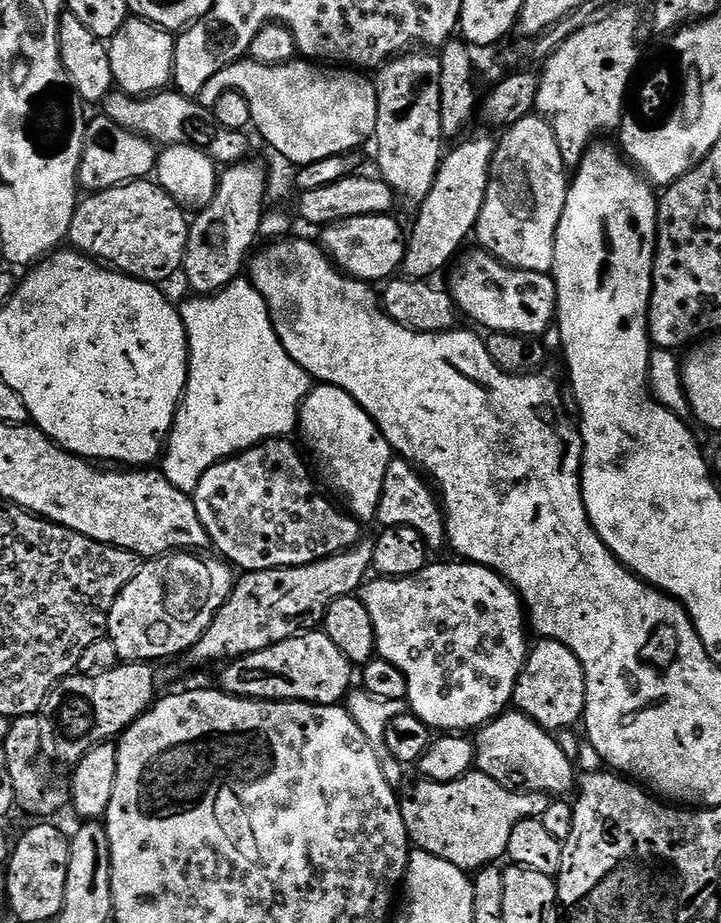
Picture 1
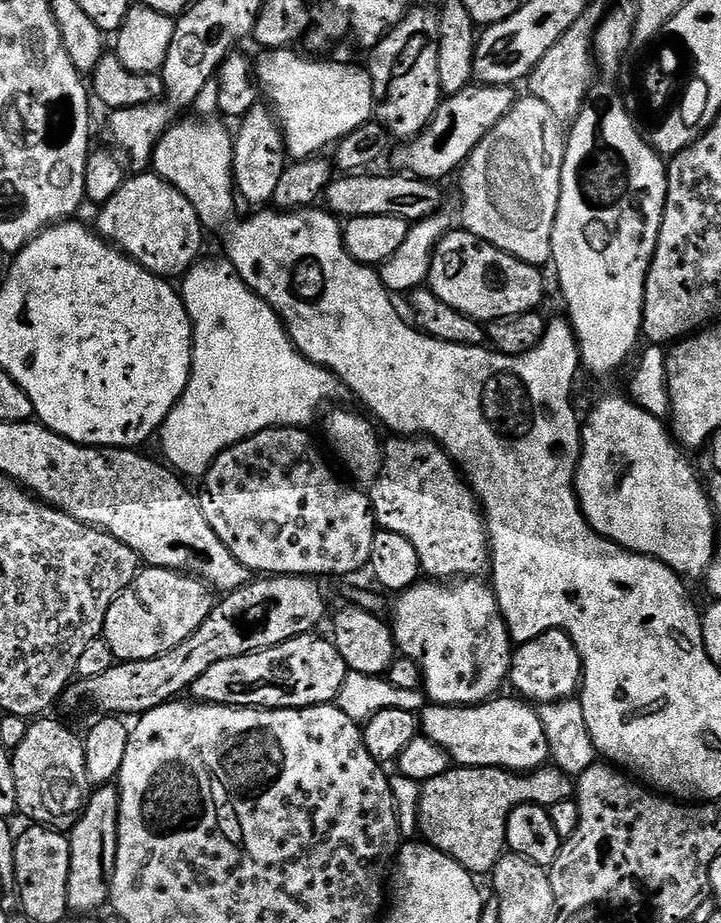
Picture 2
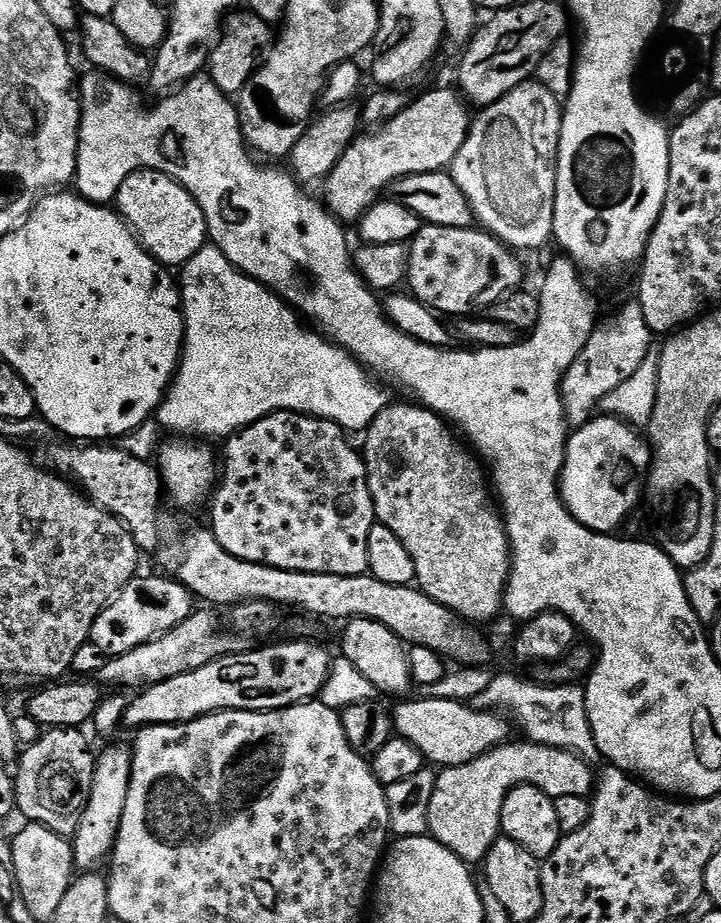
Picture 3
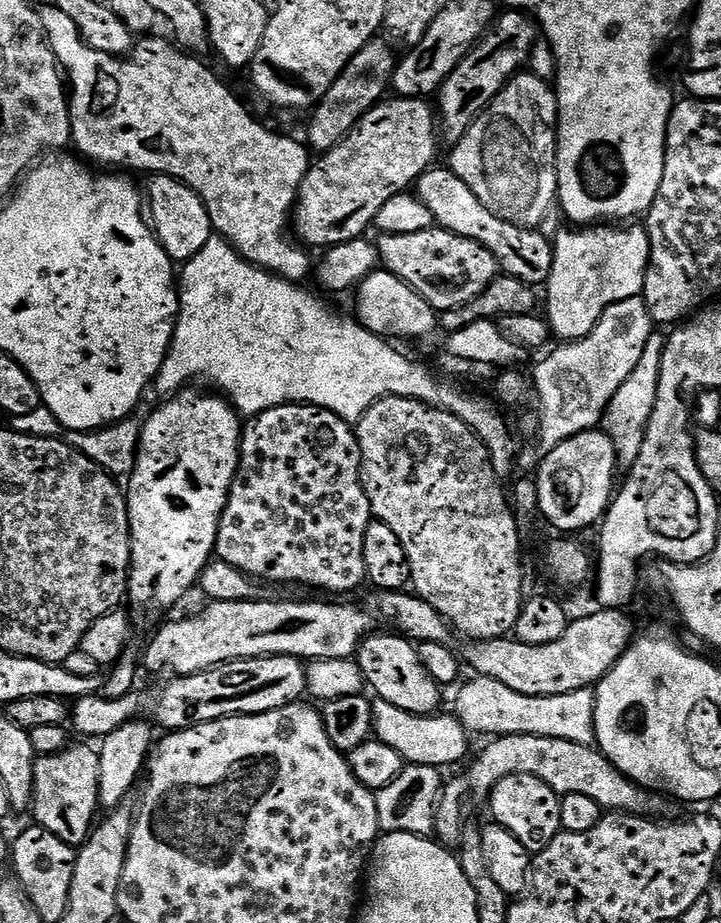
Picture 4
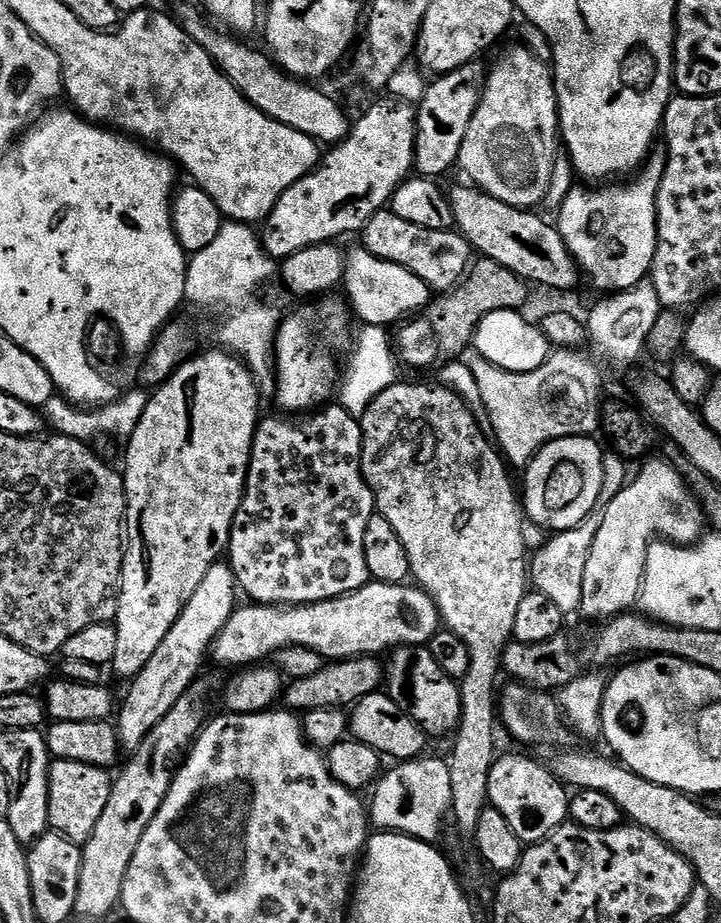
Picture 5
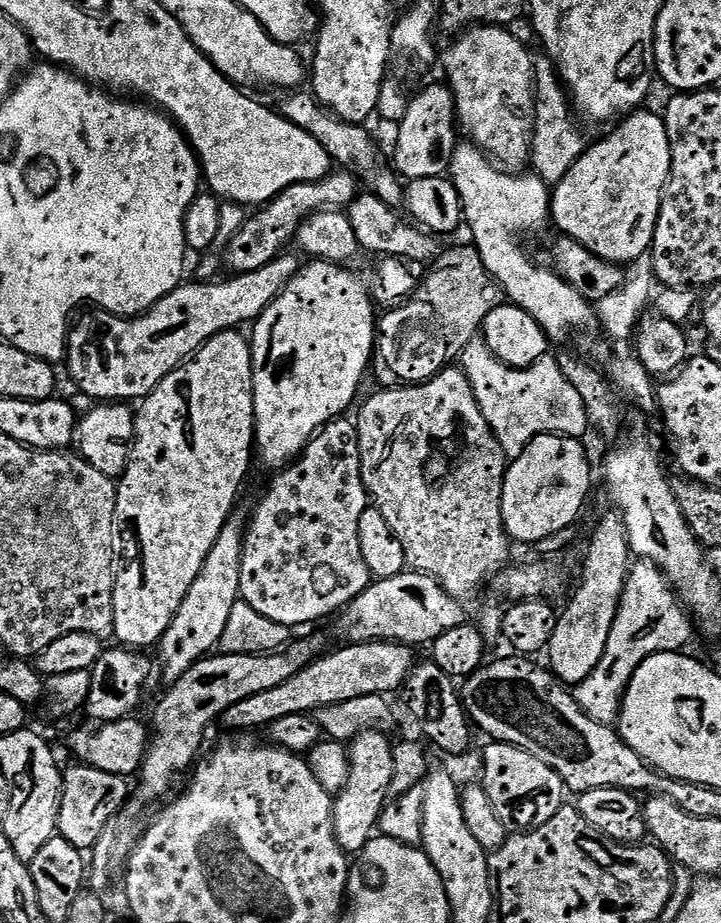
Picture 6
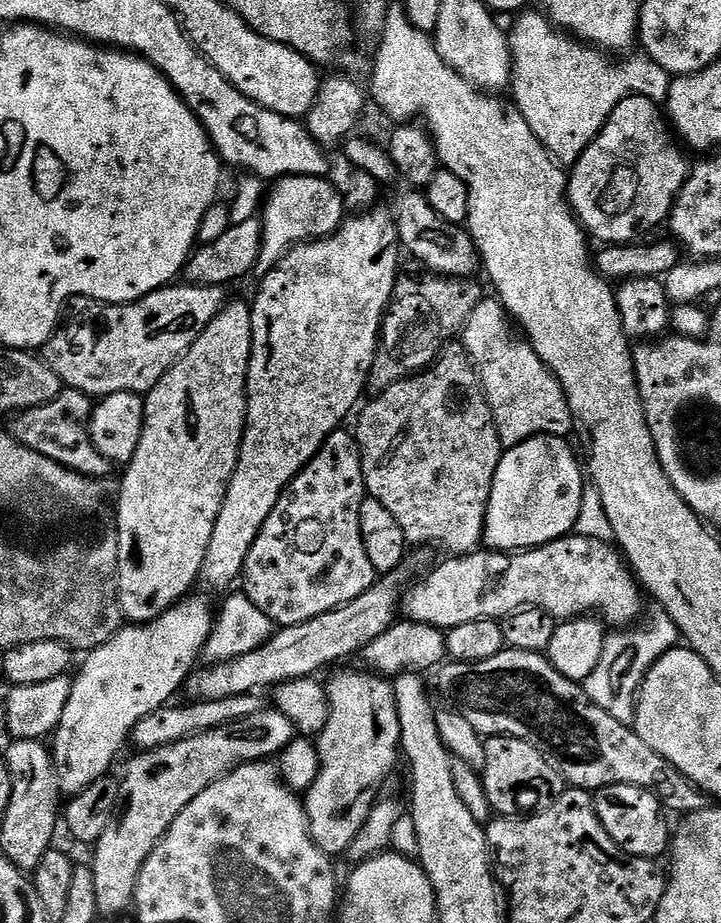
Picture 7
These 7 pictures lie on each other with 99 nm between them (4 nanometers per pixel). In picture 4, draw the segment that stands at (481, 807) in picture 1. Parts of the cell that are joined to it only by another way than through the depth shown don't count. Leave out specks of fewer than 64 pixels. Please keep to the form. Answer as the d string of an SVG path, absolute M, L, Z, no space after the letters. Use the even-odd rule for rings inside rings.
M534 734L498 736L489 739L485 744L488 745L481 750L480 757L473 762L472 769L468 772L468 784L464 780L452 780L443 785L440 802L436 806L434 836L445 846L459 845L460 835L464 833L468 788L487 797L492 787L502 782L502 778L510 778L510 774L530 774L534 778L542 778L542 782L546 782L546 786L550 786L550 790L554 790L560 797L586 794L586 798L594 798L601 810L609 813L631 812L634 816L651 817L653 814L660 814L666 803L663 795L641 788L630 777L619 772L595 746L582 746L578 742L566 742L562 738L546 738Z

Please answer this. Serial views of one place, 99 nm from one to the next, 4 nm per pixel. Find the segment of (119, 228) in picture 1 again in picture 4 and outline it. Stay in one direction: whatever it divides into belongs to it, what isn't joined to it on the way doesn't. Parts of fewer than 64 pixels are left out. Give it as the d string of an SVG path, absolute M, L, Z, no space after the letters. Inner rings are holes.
M153 175L146 188L146 212L150 217L153 232L161 246L173 262L183 262L194 258L214 234L212 219L200 195L190 190L180 180L172 176Z

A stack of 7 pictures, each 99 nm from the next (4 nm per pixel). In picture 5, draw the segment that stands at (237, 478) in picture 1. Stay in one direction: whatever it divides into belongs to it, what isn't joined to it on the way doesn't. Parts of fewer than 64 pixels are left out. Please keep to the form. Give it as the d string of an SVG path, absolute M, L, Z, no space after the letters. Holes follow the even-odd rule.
M332 402L319 410L313 410L303 418L284 418L288 420L261 419L256 426L250 466L246 486L242 494L242 502L238 506L238 514L234 514L234 522L230 530L230 538L226 549L226 563L232 569L239 591L249 597L249 601L258 604L274 604L277 606L295 606L297 604L317 604L323 600L333 600L344 596L347 592L357 592L370 577L366 566L366 522L377 515L376 499L370 486L364 481L364 472L360 469L362 458L362 442L364 435L357 417L350 415L339 403Z

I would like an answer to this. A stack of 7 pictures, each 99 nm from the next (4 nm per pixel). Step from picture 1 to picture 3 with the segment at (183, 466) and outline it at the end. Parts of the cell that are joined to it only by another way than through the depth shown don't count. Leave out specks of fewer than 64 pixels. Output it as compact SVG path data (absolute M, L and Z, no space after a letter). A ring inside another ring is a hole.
M206 246L202 250L198 250L198 254L194 254L194 258L190 258L190 262L186 262L179 269L178 287L184 313L184 350L180 358L180 367L176 369L176 379L172 381L168 395L165 396L164 401L160 403L154 413L154 419L165 433L176 432L172 434L180 438L208 438L204 436L227 438L233 432L241 432L243 428L248 428L254 422L275 412L302 412L306 416L317 416L319 420L334 422L339 428L344 429L345 433L357 432L360 434L371 426L374 418L378 418L378 414L382 414L384 408L388 407L390 397L379 388L381 385L373 379L364 365L359 364L346 349L339 348L337 344L321 336L319 332L305 326L301 317L289 308L276 293L271 292L265 284L260 284L254 278L247 276L246 273L239 272L230 262L230 258L226 258L226 254L222 254L222 250L218 250L215 246Z

